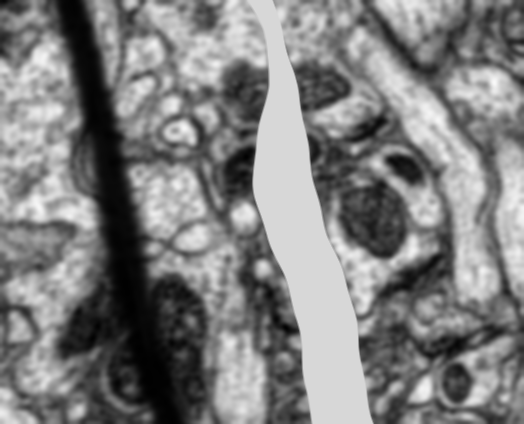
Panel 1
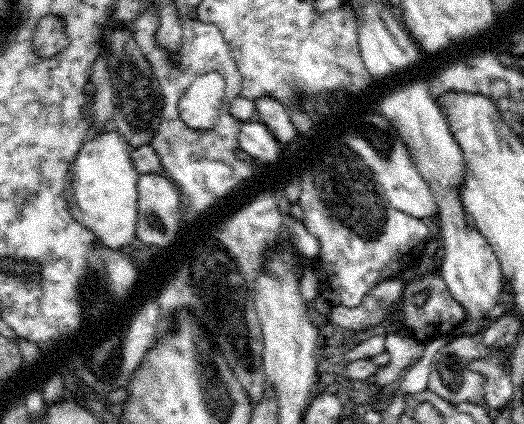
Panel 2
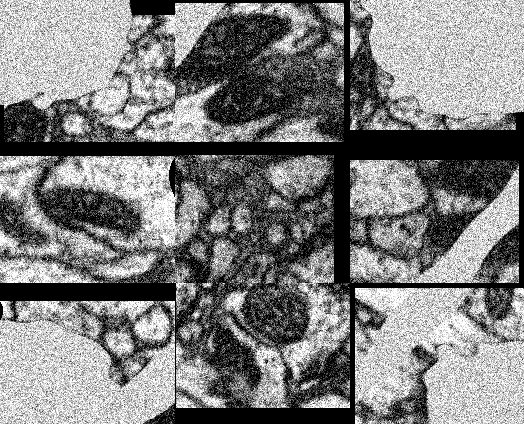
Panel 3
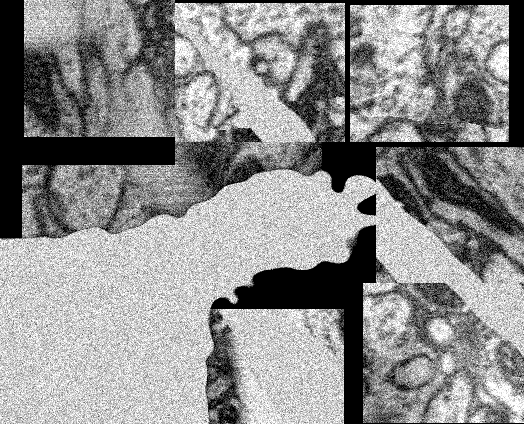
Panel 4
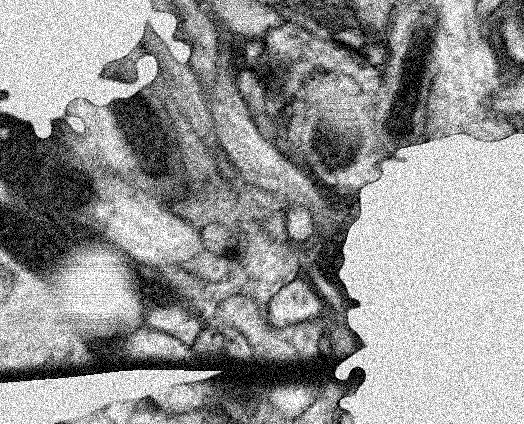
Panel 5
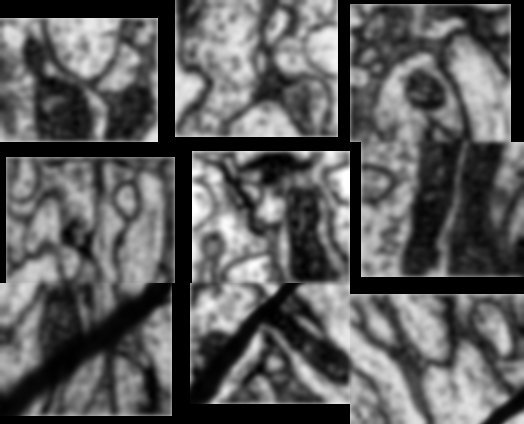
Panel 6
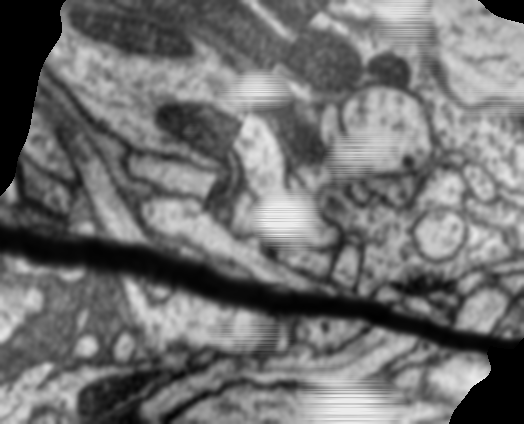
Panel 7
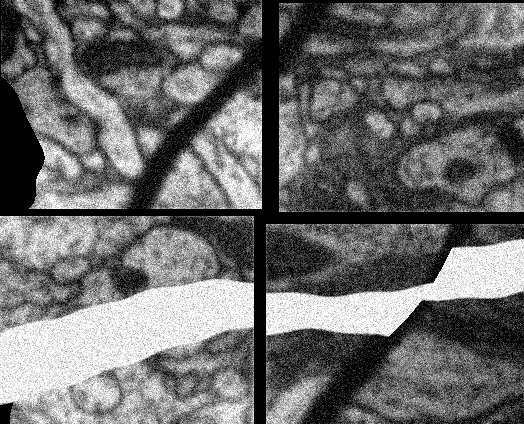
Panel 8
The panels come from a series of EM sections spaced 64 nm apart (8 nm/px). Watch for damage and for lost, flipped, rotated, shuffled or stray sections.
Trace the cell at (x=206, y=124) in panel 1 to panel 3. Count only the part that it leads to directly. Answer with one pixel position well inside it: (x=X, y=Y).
(x=117, y=343)

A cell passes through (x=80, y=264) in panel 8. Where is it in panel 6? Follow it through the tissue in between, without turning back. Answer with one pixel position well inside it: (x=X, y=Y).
(x=279, y=20)

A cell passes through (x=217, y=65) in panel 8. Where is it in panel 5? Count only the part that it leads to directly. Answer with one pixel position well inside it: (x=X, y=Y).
(x=300, y=226)

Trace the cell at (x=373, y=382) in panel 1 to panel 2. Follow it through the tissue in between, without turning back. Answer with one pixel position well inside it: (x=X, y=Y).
(x=363, y=369)

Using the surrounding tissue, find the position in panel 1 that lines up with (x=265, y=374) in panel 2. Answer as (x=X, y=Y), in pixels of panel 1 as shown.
(x=213, y=406)

